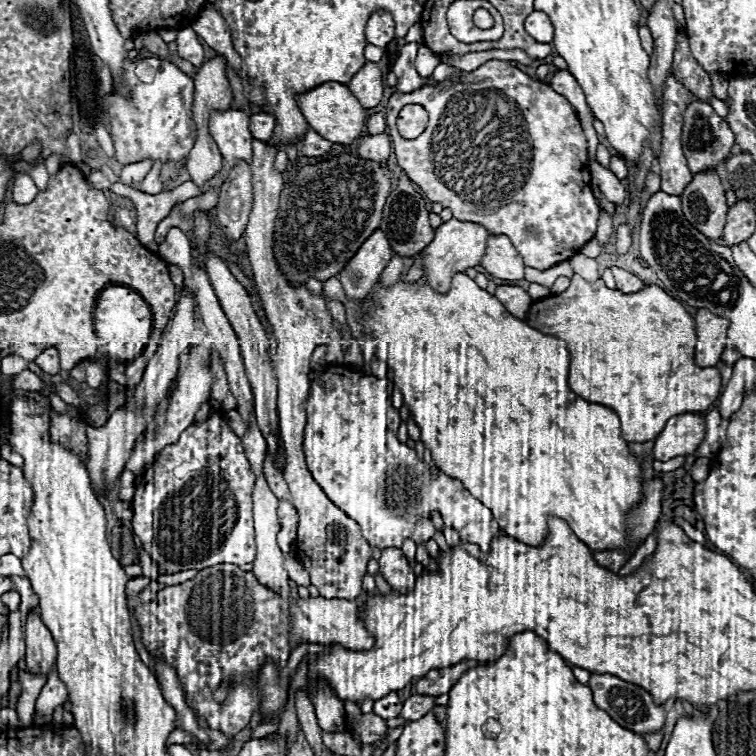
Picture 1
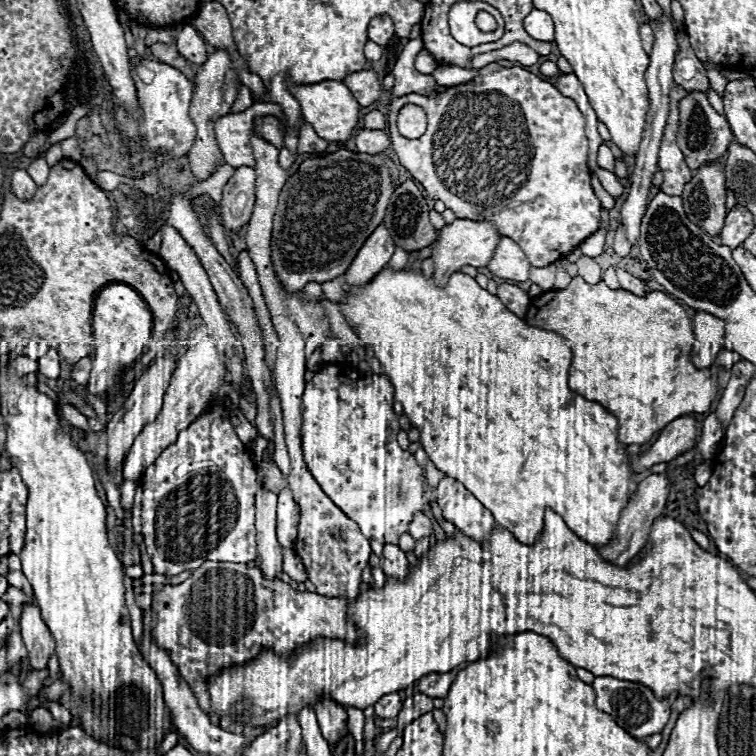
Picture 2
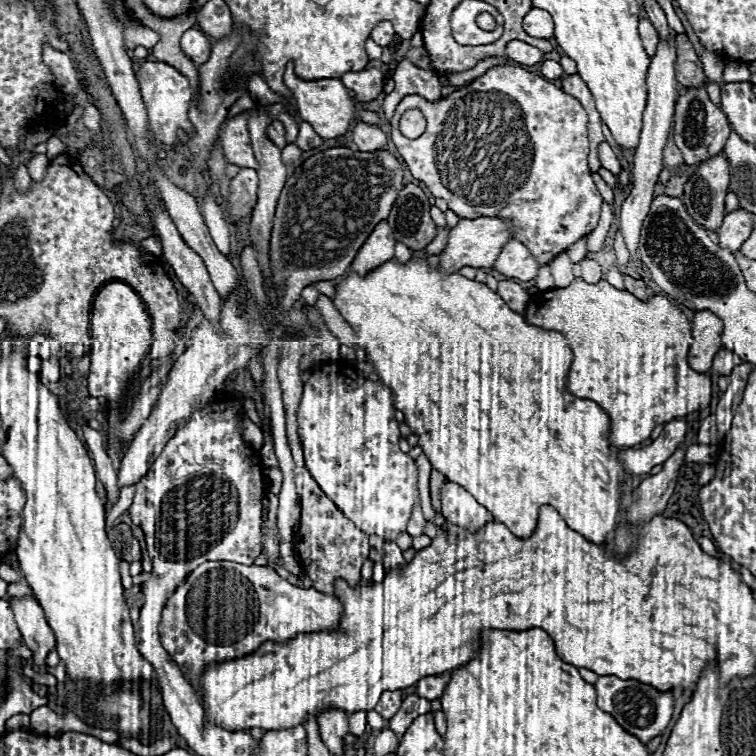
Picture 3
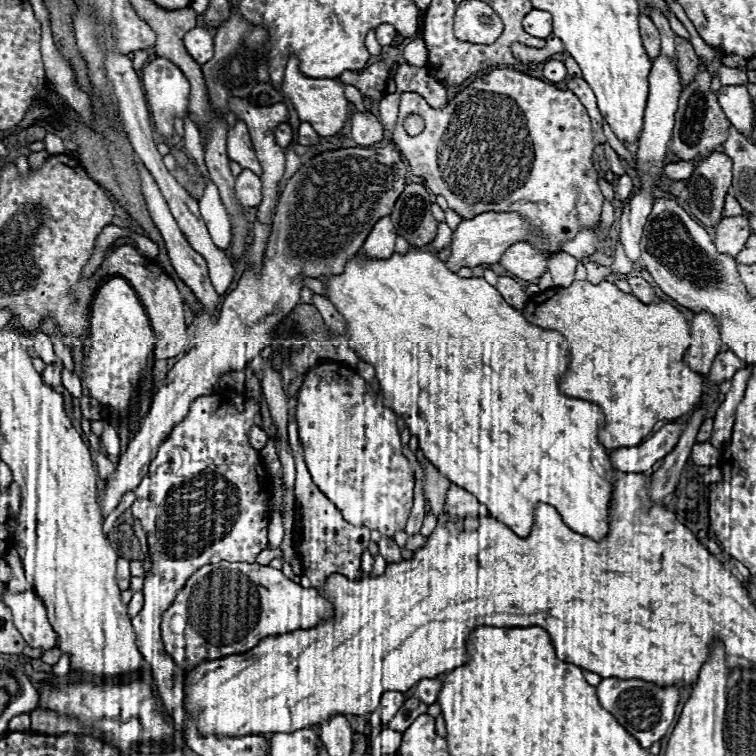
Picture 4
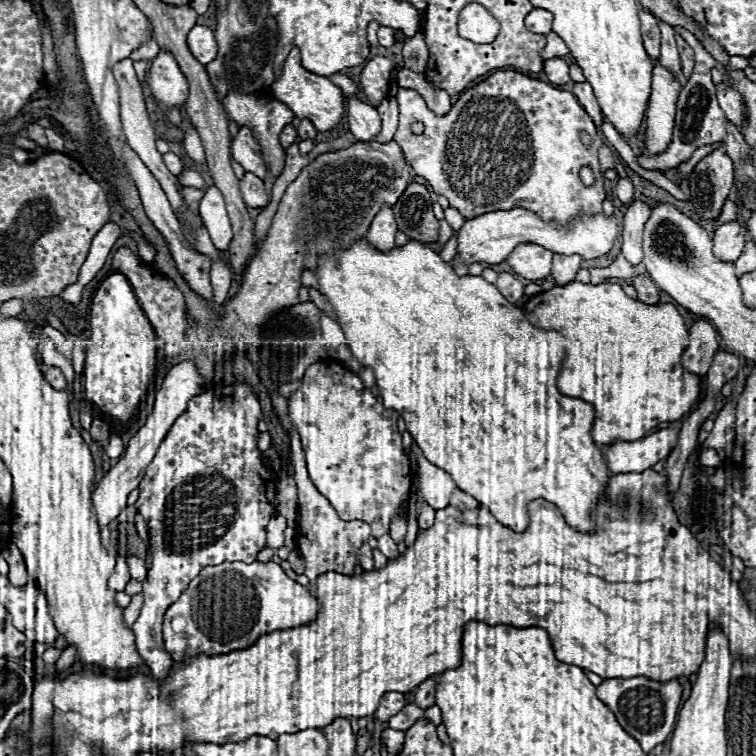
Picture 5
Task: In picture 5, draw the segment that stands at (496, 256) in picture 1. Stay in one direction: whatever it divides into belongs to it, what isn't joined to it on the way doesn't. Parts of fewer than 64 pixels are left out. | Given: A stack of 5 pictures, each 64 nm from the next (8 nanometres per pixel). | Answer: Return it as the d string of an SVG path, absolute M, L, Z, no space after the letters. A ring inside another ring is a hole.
M520 244L512 250L512 254L506 258L510 268L528 280L542 280L550 276L552 266L552 252L544 250L538 244Z

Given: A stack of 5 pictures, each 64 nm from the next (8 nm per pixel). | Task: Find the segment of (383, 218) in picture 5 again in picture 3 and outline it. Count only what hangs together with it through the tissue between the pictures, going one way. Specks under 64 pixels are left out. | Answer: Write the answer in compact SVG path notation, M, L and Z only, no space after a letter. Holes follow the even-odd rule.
M380 222L374 232L368 236L368 240L364 242L364 246L358 250L350 270L354 270L356 274L364 276L368 272L372 272L376 266L380 266L380 262L388 262L394 256L394 236L392 230L388 226L388 222Z

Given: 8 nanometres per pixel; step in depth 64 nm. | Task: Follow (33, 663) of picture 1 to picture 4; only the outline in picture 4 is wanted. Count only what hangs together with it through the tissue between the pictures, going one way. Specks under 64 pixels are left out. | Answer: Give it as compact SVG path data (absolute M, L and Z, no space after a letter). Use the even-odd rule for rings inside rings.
M4 590L2 602L12 610L16 628L32 648L40 648L42 652L46 652L56 646L58 636L46 618L46 608L42 600L32 590L22 594L12 594Z

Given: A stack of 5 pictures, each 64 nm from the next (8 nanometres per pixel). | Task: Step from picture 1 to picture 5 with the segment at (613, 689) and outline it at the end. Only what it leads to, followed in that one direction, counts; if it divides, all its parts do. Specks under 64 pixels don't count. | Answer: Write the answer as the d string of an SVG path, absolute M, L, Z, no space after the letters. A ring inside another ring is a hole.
M642 676L628 678L628 680L606 678L598 686L598 698L610 708L610 712L614 712L620 726L630 736L634 736L646 752L650 752L656 744L664 742L666 736L672 732L676 712L680 706L680 696L682 696L682 688L680 688L678 680L656 682L656 680L648 680Z

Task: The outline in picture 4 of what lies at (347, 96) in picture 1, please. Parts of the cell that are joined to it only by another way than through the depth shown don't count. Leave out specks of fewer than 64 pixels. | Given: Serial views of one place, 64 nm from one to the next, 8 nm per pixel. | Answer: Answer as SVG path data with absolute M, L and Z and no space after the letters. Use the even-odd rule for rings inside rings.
M290 56L290 60L288 60L286 72L284 72L284 82L278 88L278 92L292 102L292 106L296 108L296 112L300 116L300 122L310 122L312 128L318 132L318 136L338 134L344 128L344 124L346 124L346 120L350 118L350 112L352 112L352 106L344 96L344 86L338 80L308 78L304 74L300 74L298 60L294 56Z

